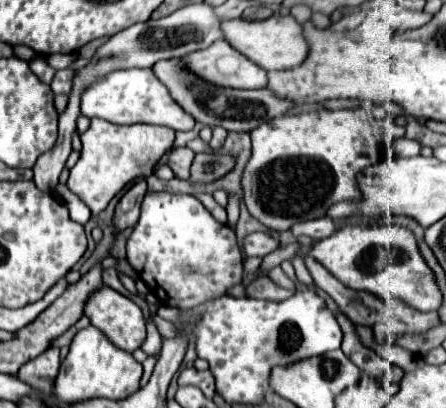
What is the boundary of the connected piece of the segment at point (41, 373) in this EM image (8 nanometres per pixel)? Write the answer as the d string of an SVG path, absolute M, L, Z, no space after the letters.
M47 348L37 358L25 362L19 368L17 376L21 380L25 380L27 384L33 384L35 388L41 388L43 392L51 392L55 376L59 372L59 364L61 364L61 360L59 360L59 348Z

